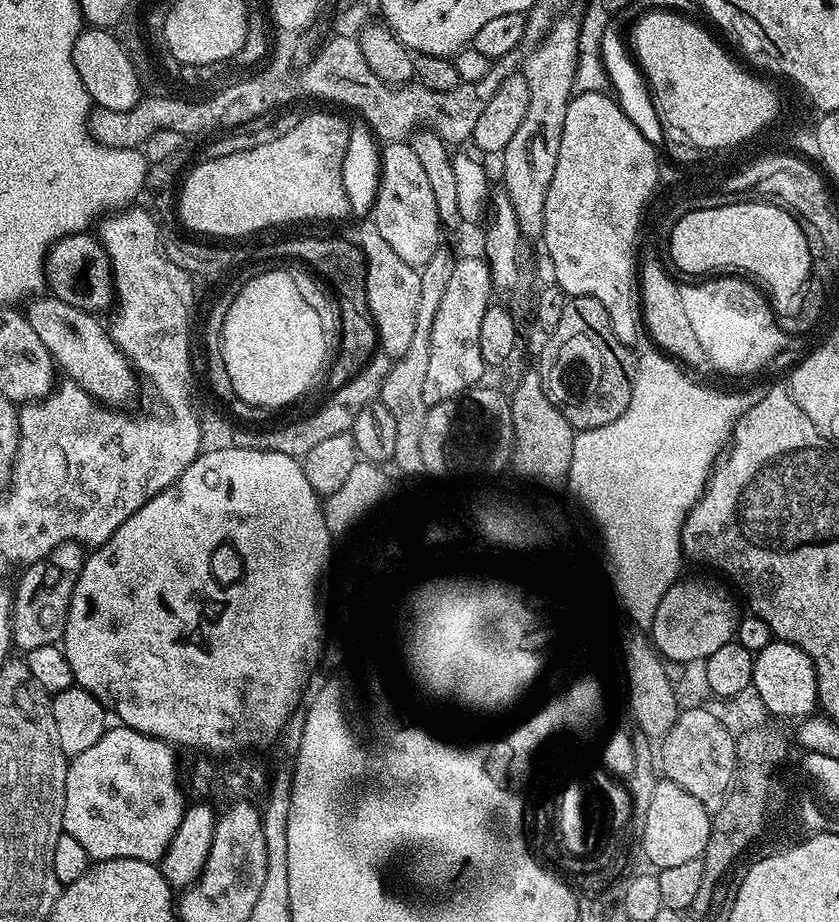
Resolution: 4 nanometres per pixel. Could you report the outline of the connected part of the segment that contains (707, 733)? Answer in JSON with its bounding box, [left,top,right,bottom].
[658,707,736,814]

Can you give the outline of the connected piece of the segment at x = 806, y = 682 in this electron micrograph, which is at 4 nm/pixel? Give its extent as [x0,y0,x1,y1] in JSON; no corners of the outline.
[752,638,818,720]

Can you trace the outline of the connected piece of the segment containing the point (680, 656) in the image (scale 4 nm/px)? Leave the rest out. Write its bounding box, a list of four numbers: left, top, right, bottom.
[650,580,742,665]

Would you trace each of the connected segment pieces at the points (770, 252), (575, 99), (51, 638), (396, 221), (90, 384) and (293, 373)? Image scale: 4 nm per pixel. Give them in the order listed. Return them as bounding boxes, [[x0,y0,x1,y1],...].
[[666,202,814,301],[542,91,661,346],[12,542,86,654],[374,140,442,270],[24,296,139,408],[222,270,328,408]]

